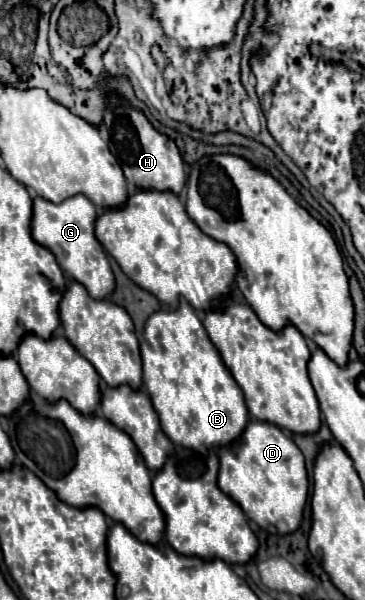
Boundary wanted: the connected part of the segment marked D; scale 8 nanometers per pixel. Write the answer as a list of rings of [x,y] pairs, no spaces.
[[[250,421],[242,437],[234,445],[222,447],[218,457],[218,487],[242,507],[248,519],[276,535],[290,535],[300,527],[308,499],[306,463],[296,443],[286,437],[280,427],[262,421]]]

